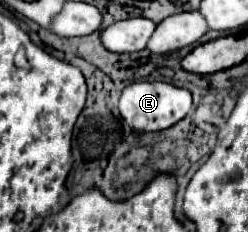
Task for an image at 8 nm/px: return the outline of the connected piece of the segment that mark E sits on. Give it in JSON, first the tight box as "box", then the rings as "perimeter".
{"box":[119,81,191,131],"perimeter":[[[135,81],[123,89],[119,99],[119,111],[133,131],[161,131],[175,125],[191,111],[191,91],[165,81]]]}

